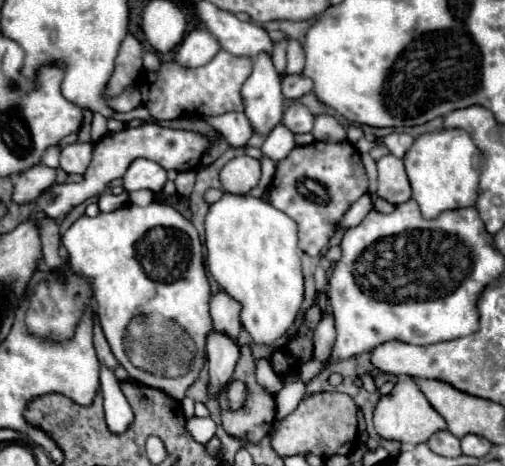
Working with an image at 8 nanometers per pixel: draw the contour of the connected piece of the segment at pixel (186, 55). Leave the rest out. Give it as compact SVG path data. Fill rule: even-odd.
M194 29L180 43L174 61L182 67L200 67L202 63L208 63L218 51L218 41L214 35L210 35L210 31Z

